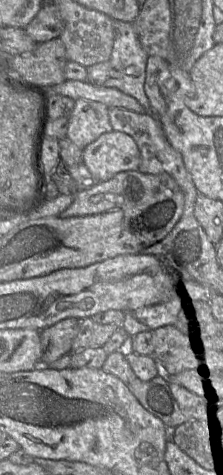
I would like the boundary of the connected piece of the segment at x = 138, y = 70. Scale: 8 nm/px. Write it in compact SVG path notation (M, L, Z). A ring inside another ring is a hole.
M112 20L112 22L115 31L109 59L112 69L110 77L102 85L120 90L137 100L146 111L150 111L149 99L144 90L148 55L139 42L133 23L119 20Z

